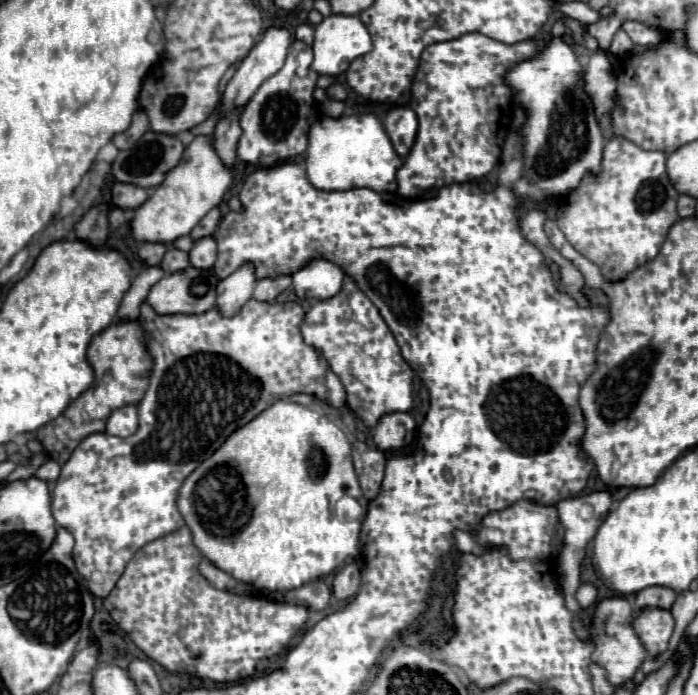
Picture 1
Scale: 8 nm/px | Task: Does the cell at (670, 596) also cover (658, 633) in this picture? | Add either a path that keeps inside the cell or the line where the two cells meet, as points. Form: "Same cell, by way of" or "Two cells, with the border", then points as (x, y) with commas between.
Two cells, with the border (633, 616), (638, 616), (638, 613), (640, 613), (640, 609), (647, 607), (671, 609)

